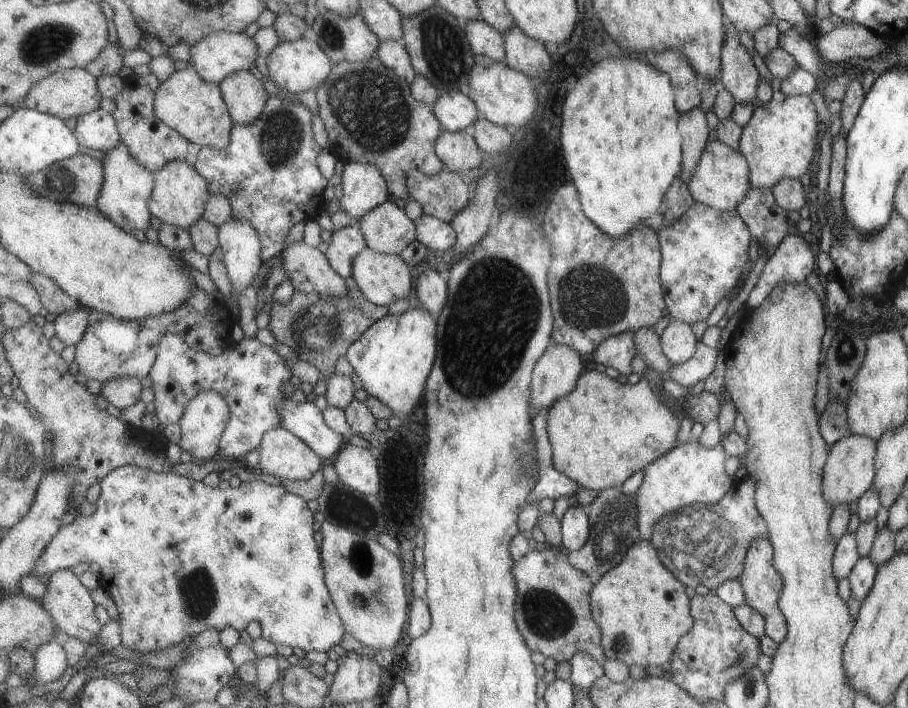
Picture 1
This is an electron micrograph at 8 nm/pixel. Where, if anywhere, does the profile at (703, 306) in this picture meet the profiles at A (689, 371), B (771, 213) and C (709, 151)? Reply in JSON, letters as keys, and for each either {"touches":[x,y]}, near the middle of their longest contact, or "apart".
{"A":"apart","B":{"touches":[742,220]},"C":{"touches":[712,208]}}

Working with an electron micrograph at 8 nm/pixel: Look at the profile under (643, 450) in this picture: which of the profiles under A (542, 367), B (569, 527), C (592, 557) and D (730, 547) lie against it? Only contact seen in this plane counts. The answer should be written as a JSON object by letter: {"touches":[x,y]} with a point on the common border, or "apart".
{"A":{"touches":[563,394]},"B":"apart","C":{"touches":[608,487]},"D":"apart"}

